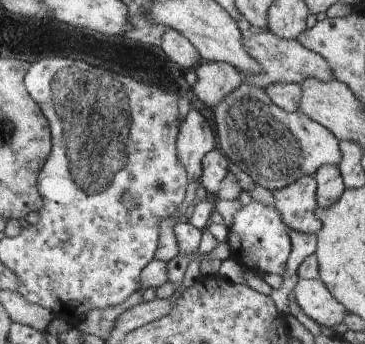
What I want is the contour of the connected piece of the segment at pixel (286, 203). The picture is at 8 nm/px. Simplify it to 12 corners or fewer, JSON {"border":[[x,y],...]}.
{"border":[[303,175],[273,190],[274,207],[287,227],[319,233],[317,181]]}

